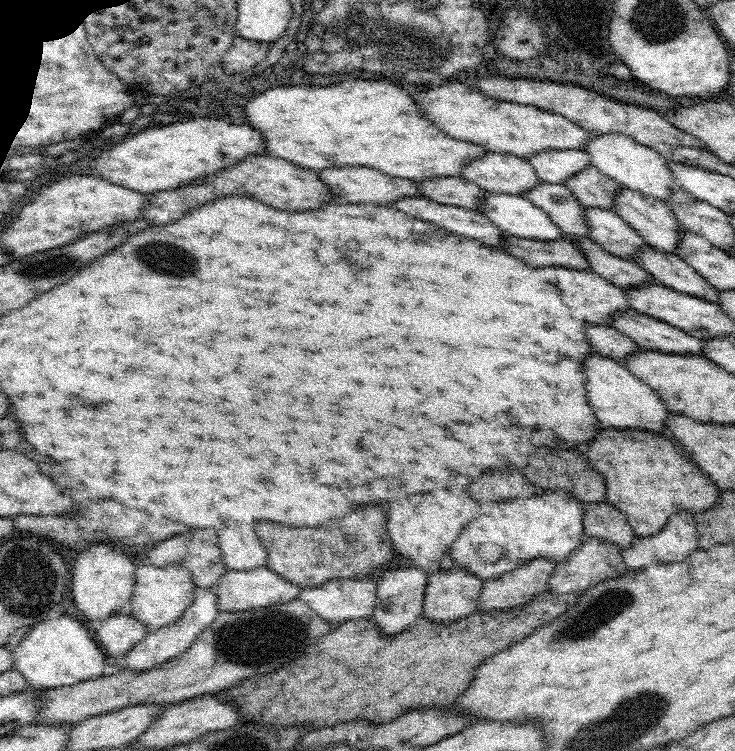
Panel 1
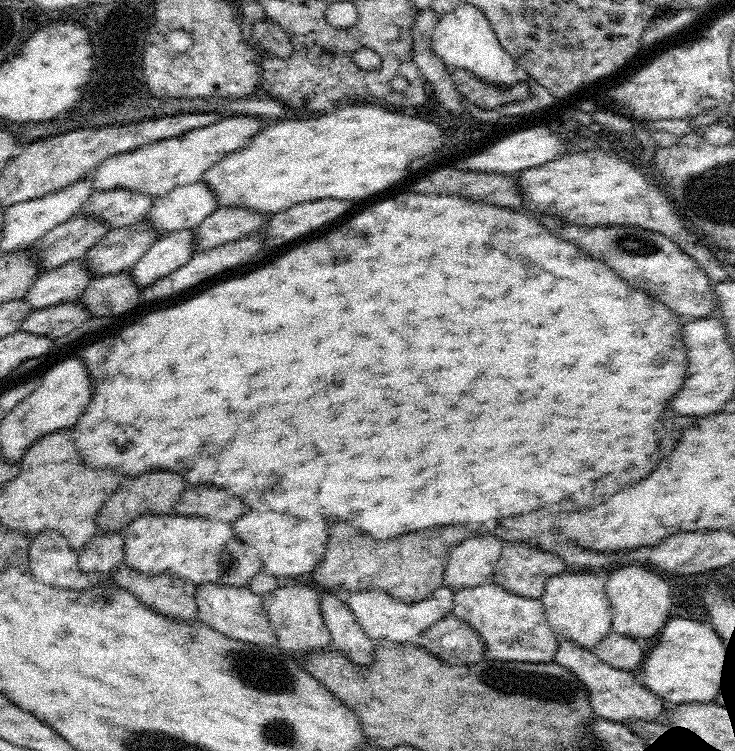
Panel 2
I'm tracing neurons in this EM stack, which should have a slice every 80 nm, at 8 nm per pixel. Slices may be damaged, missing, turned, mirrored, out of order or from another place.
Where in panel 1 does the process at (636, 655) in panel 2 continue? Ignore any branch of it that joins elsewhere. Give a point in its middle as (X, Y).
(118, 634)

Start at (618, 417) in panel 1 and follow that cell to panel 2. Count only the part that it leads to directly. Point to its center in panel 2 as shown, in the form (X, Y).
(67, 389)

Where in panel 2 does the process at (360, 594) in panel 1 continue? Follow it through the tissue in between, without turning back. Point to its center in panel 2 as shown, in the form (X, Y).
(379, 616)

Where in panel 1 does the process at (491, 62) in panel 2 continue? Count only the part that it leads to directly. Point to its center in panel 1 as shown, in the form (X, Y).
(263, 14)

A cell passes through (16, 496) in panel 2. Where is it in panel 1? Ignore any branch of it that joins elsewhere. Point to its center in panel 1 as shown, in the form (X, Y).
(647, 477)

